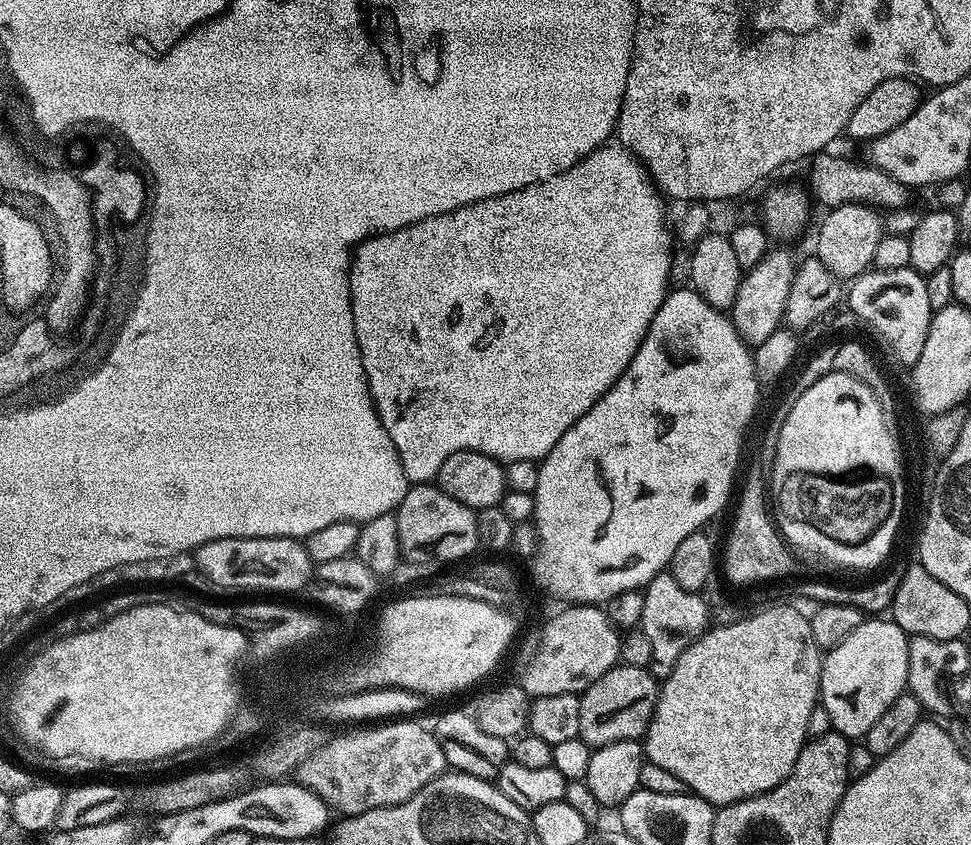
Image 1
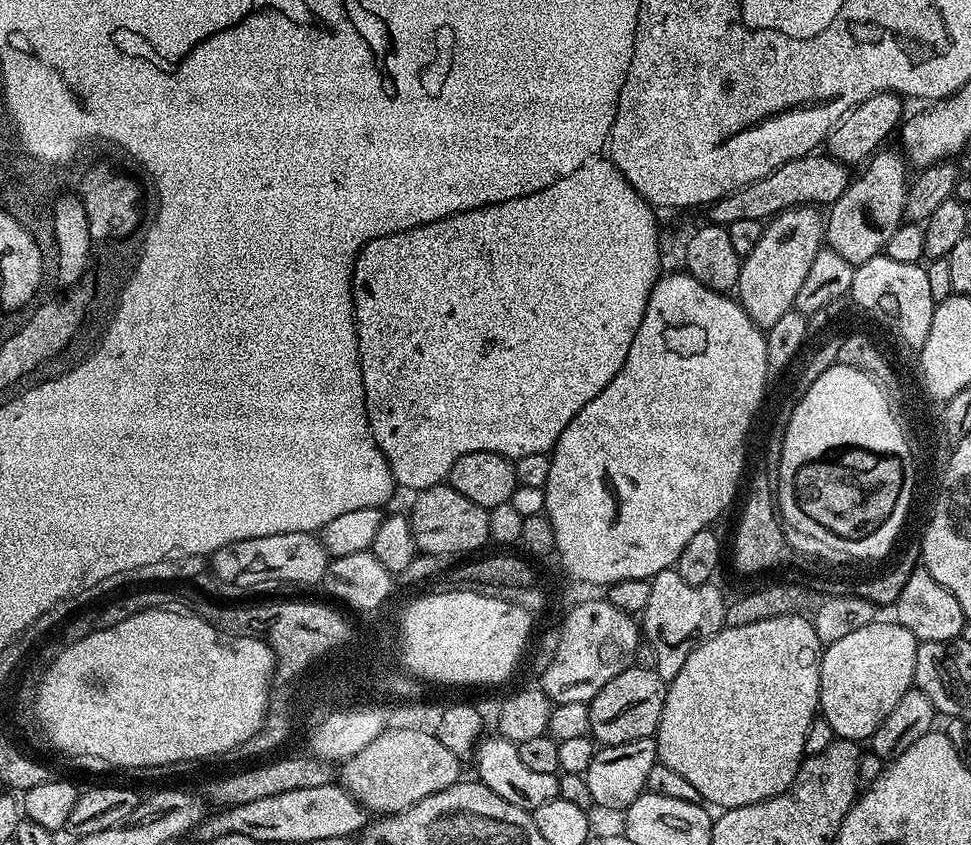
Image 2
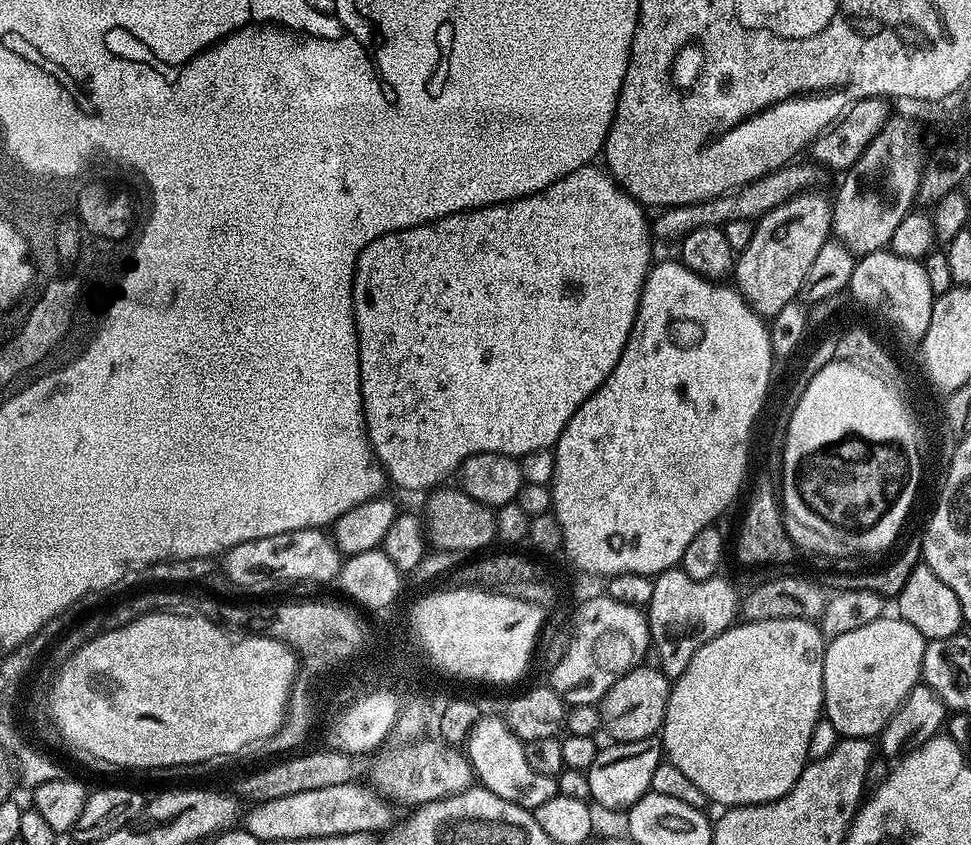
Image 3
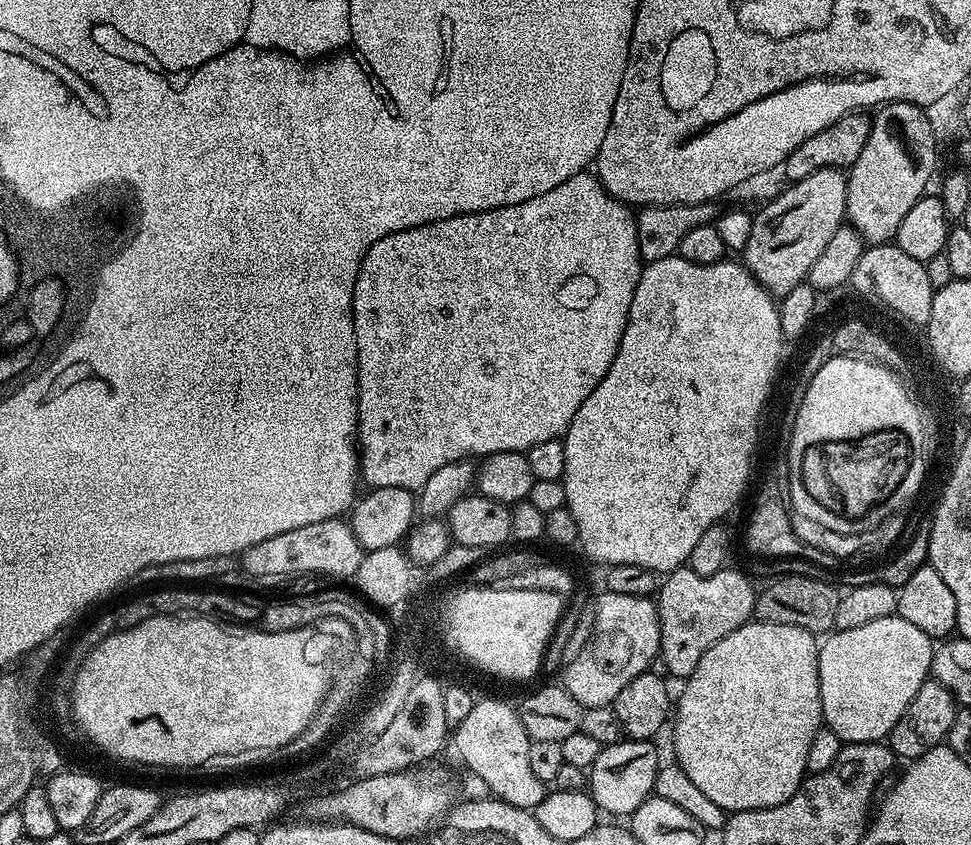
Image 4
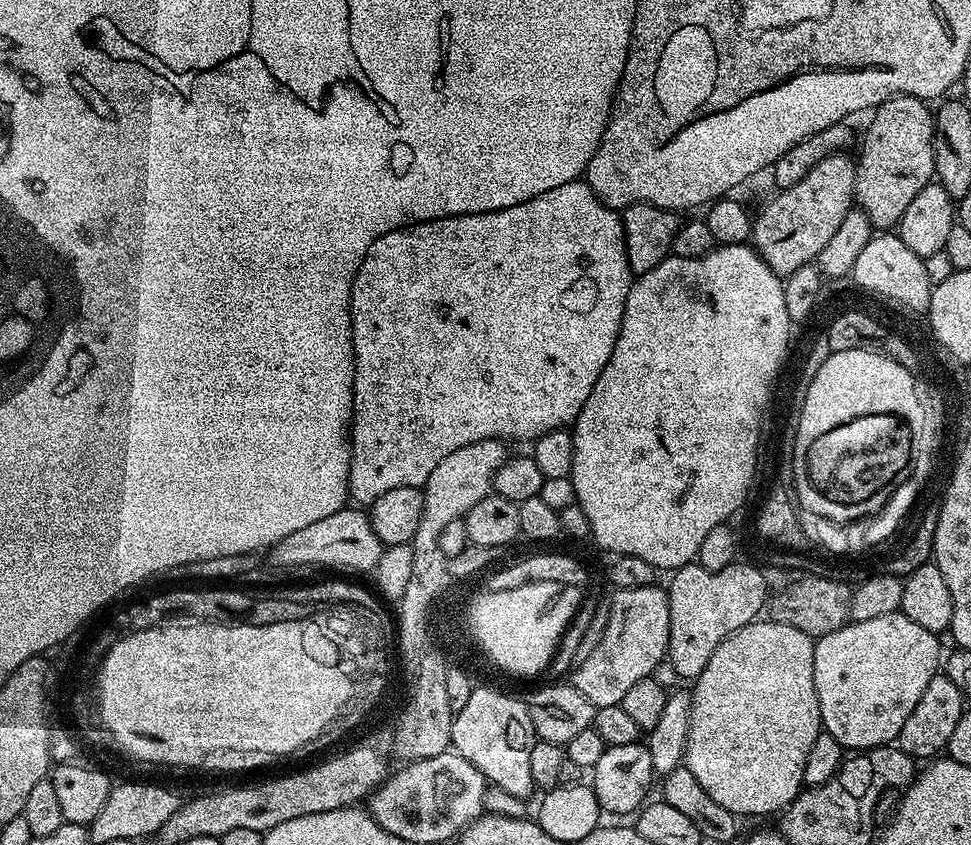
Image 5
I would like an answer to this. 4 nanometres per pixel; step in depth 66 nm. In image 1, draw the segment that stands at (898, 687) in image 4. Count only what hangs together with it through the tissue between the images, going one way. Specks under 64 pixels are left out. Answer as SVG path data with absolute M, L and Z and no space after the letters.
M868 618L854 634L846 634L838 646L827 649L823 653L820 665L820 698L819 703L830 714L830 722L835 731L841 732L843 736L849 738L863 738L890 710L890 702L894 698L905 695L908 687L908 642L909 635L902 631L900 627L890 618Z

